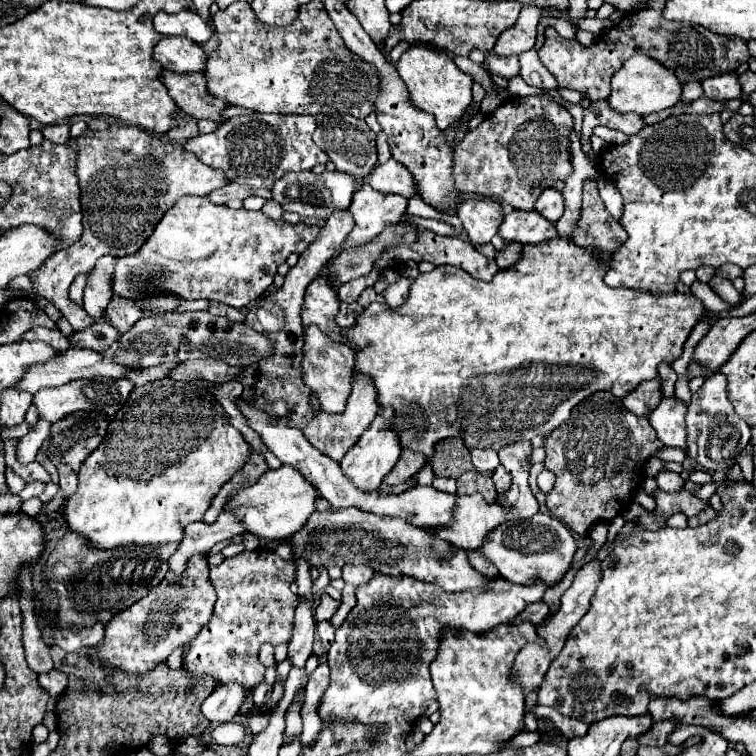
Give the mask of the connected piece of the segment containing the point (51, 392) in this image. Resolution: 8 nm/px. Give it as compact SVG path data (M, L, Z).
M79 379L57 389L45 389L35 393L33 405L39 411L39 419L51 421L51 423L75 411L95 411L95 409L107 419L113 419L115 413L125 405L131 391L133 391L133 383L129 379Z

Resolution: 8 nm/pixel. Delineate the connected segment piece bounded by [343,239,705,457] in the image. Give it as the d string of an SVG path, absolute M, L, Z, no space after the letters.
M555 239L553 243L541 243L537 247L525 247L523 257L509 269L499 271L491 281L473 279L469 273L457 267L435 267L431 273L421 273L411 283L411 295L405 305L399 309L391 309L387 303L371 303L357 319L357 325L351 329L343 329L343 335L349 343L357 345L355 355L355 371L369 375L375 381L379 391L379 405L395 409L395 431L401 437L403 447L423 453L425 457L433 457L435 445L449 437L461 437L467 449L473 447L489 447L489 449L503 449L515 441L531 441L533 437L549 435L561 423L569 419L569 413L575 405L597 391L609 391L617 397L625 397L633 387L643 381L657 377L659 363L671 365L683 353L683 345L691 335L693 327L703 319L705 305L695 295L683 295L677 291L651 295L649 291L635 291L629 287L609 287L605 285L603 277L609 269L611 255L603 253L597 255L595 251L587 251L585 247L575 245L571 239Z

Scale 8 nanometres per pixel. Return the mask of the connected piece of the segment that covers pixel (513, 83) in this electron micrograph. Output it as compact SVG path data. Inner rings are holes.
M513 77L513 79L509 79L509 87L507 87L507 91L509 91L511 95L515 95L515 97L519 97L519 95L545 95L548 93L545 89L529 87L521 77Z

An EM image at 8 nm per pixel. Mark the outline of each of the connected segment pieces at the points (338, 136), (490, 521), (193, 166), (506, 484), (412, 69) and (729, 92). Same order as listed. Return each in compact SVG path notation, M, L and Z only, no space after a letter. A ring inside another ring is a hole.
M315 115L317 129L315 129L315 143L327 153L327 157L337 165L337 171L343 171L355 179L363 179L373 171L377 163L377 147L375 147L375 133L363 119L355 119L351 115Z
M459 495L453 507L453 519L447 525L435 527L435 535L465 551L473 551L481 547L487 535L501 525L503 519L505 511L501 511L497 503L489 507L481 495Z
M115 123L105 131L87 129L77 137L77 145L81 147L77 175L81 185L83 235L71 247L49 257L31 275L31 285L33 297L41 295L55 303L73 329L81 331L91 327L95 321L93 317L89 319L85 309L69 301L69 285L75 275L89 273L103 255L125 257L137 253L153 233L153 227L177 203L177 199L185 195L209 195L229 181L223 171L201 163L201 159L183 149L183 145L173 145L167 139L149 135L131 125Z
M497 467L495 471L493 471L493 481L495 481L495 487L497 487L497 493L499 495L503 495L505 491L509 491L509 487L511 487L511 475L505 471L505 467Z
M411 47L397 61L397 73L405 81L413 105L427 113L433 113L441 131L457 123L471 107L473 79L467 73L463 73L447 53L439 53L427 47Z
M723 73L717 77L709 77L703 81L705 95L715 101L727 101L741 97L741 85L739 85L739 73Z

